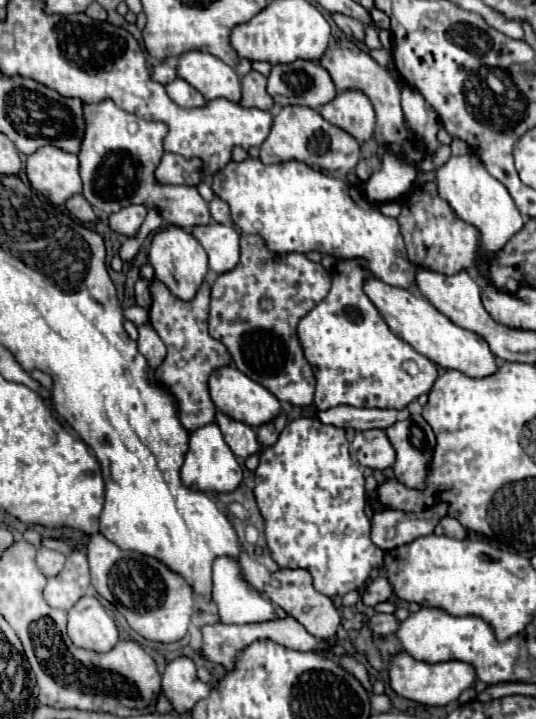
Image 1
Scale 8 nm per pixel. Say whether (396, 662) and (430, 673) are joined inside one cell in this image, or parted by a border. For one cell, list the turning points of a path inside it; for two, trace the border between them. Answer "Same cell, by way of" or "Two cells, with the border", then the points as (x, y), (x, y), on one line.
Same cell, by way of (407, 665), (416, 673)

